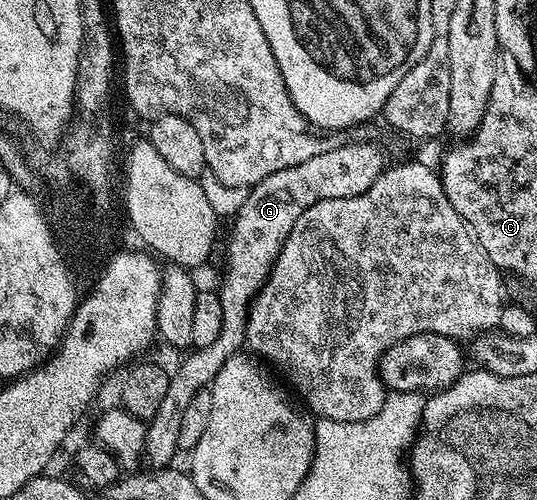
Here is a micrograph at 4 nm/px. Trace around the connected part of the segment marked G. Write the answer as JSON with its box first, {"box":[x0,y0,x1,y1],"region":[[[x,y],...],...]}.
{"box":[143,141,386,469],"region":[[[352,141],[349,145],[333,144],[322,155],[314,155],[314,159],[306,159],[306,163],[298,163],[294,167],[286,167],[282,171],[274,171],[274,175],[266,175],[257,185],[251,186],[243,194],[244,202],[232,221],[232,230],[228,233],[228,262],[224,265],[224,286],[218,289],[222,303],[222,332],[210,347],[193,348],[188,357],[170,373],[170,388],[166,391],[162,403],[158,406],[158,415],[147,422],[146,443],[143,460],[149,461],[152,469],[167,469],[178,454],[178,426],[182,423],[182,414],[190,399],[198,395],[198,391],[209,388],[212,381],[222,371],[226,359],[245,348],[244,332],[248,326],[248,311],[252,300],[264,285],[270,271],[276,266],[278,255],[290,235],[294,231],[294,223],[298,223],[302,211],[310,211],[314,203],[322,203],[326,199],[350,199],[350,195],[362,195],[378,175],[386,168],[384,153],[372,141]]]}

